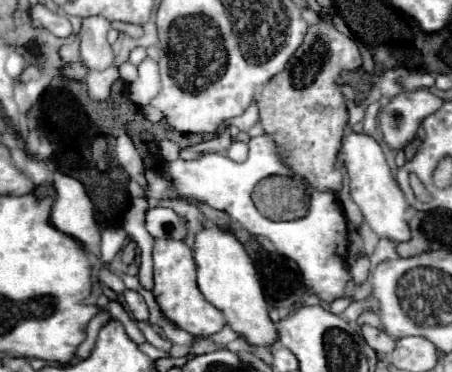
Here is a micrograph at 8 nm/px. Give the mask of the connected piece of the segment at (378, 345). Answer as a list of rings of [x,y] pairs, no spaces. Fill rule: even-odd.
[[[361,325],[361,335],[363,339],[367,341],[367,345],[371,349],[375,349],[379,355],[385,355],[385,353],[391,353],[395,349],[395,339],[389,337],[385,331],[379,331],[371,325]]]

